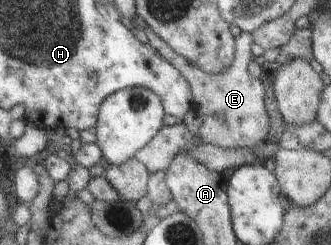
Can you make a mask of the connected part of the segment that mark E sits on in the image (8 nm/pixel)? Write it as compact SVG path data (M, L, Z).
M149 26L144 29L149 39L148 44L154 47L161 56L174 65L190 84L193 90L193 107L195 112L207 117L201 126L200 139L204 144L213 144L220 148L243 148L251 150L257 143L261 143L269 131L269 117L263 103L263 85L260 79L253 79L247 73L247 65L253 61L251 45L253 36L249 32L237 32L237 56L234 63L222 74L210 74L201 67L188 62L181 54L177 53L167 42L158 36Z

